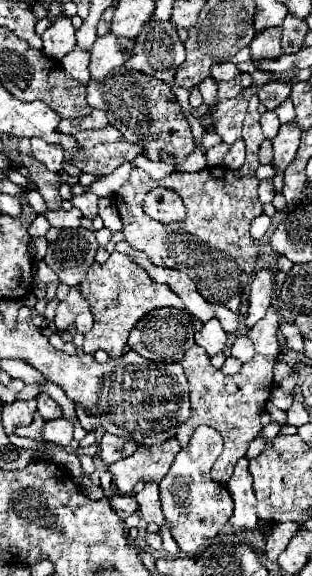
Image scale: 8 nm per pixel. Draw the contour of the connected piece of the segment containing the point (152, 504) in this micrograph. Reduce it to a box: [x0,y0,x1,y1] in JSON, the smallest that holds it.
[135,482,165,524]

